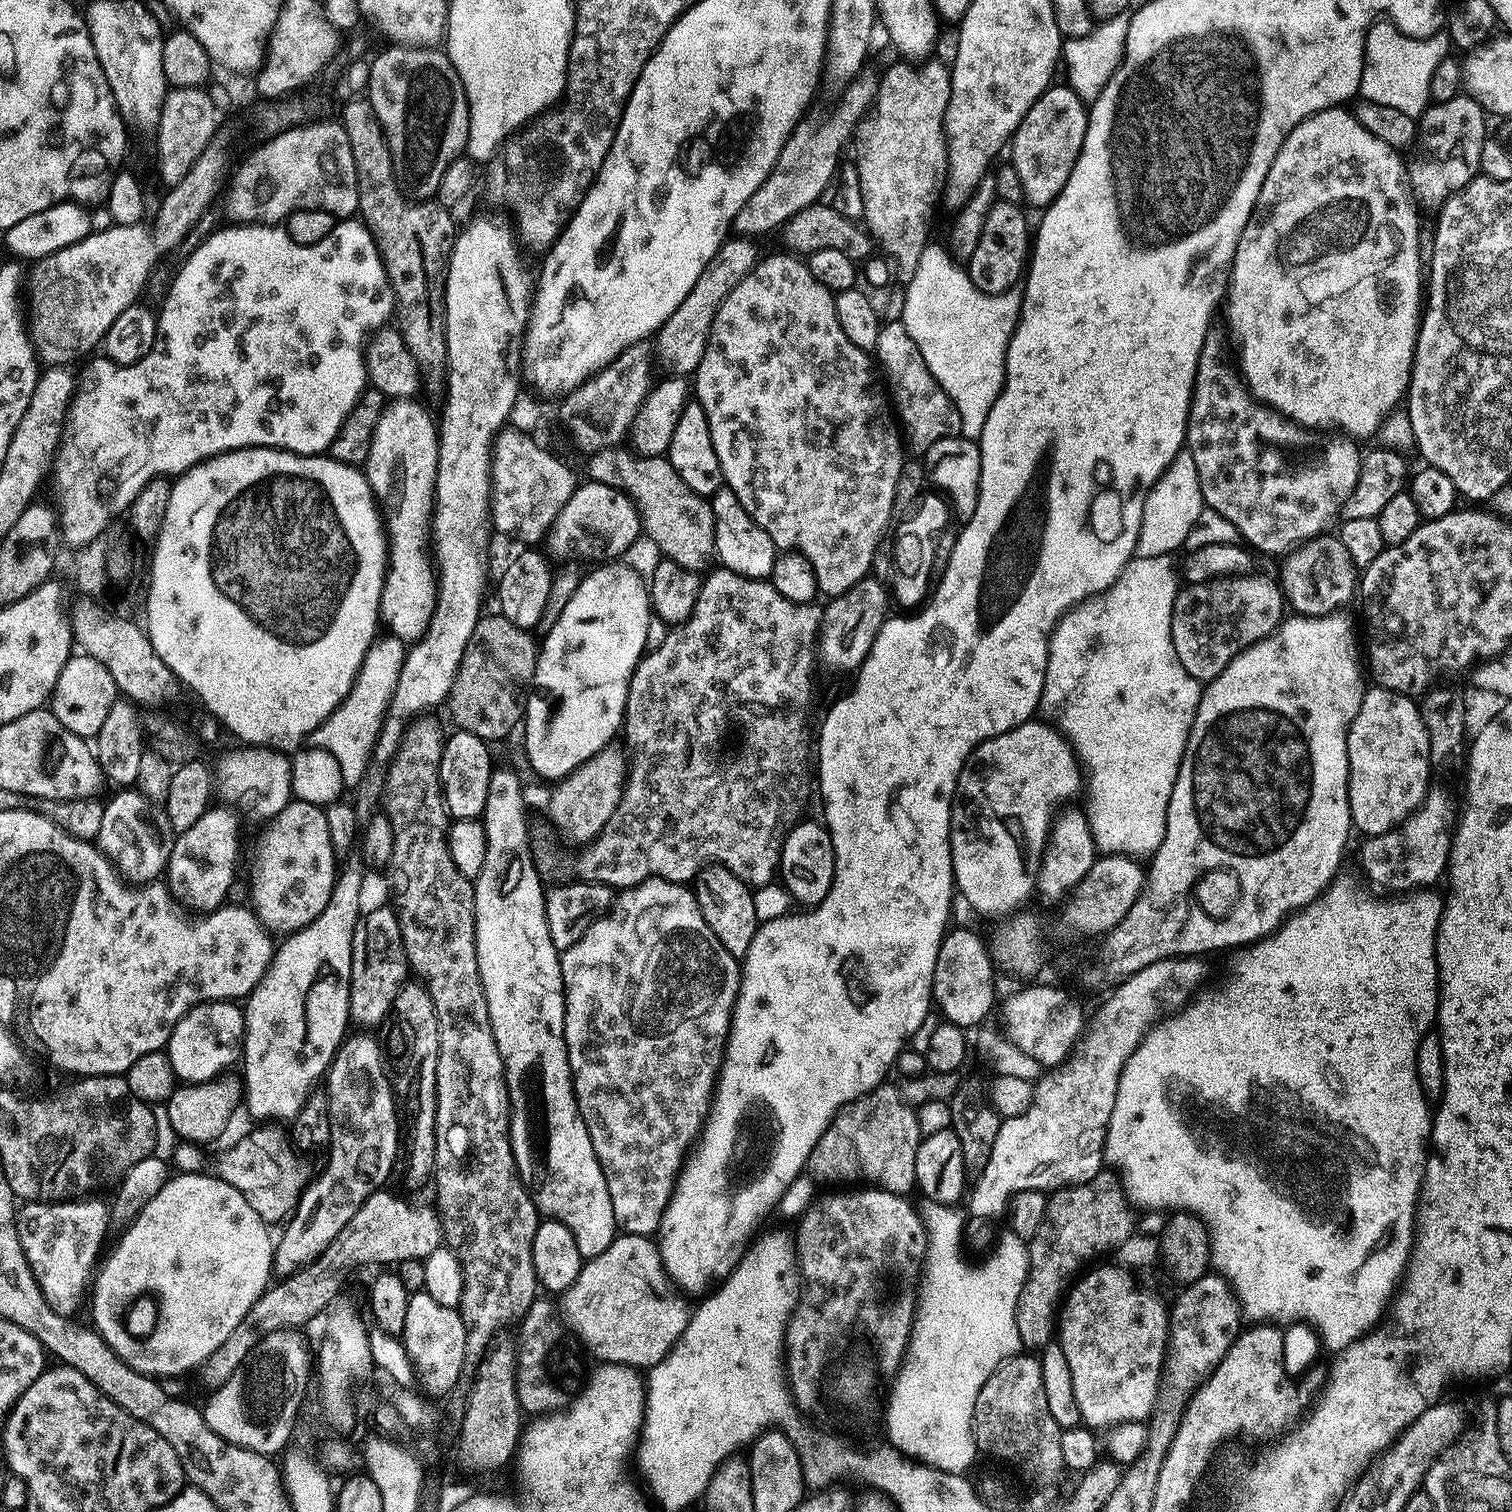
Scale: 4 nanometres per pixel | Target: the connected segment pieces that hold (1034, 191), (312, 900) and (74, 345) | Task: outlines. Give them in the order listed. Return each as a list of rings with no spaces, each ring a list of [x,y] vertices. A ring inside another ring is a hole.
[[[1067,83],[1049,86],[1037,98],[1034,106],[1030,106],[1012,135],[1010,167],[1018,170],[1018,176],[1022,178],[1025,201],[1029,205],[1032,203],[1037,210],[1053,204],[1066,186],[1084,145],[1088,113],[1086,101],[1073,88],[1069,88]]]
[[[293,799],[272,820],[267,821],[264,833],[256,844],[256,861],[252,864],[252,901],[251,907],[256,917],[263,922],[269,933],[291,934],[305,928],[322,910],[326,910],[326,902],[330,902],[332,888],[336,885],[338,852],[332,847],[329,827],[326,822],[325,809],[319,804]]]
[[[126,225],[124,227],[119,226],[109,226],[110,228],[106,229],[105,232],[100,232],[100,230],[93,231],[91,236],[87,236],[85,240],[79,240],[74,246],[70,246],[69,248],[63,248],[62,250],[58,250],[53,256],[45,256],[43,260],[39,261],[35,265],[36,270],[31,271],[30,280],[32,284],[32,312],[36,315],[36,328],[31,329],[30,335],[32,338],[33,345],[36,350],[37,357],[45,365],[48,366],[68,366],[73,362],[71,360],[76,360],[79,356],[84,356],[88,351],[91,350],[92,347],[99,345],[101,341],[104,339],[104,335],[108,333],[110,330],[110,326],[114,326],[114,318],[118,318],[118,314],[122,314],[122,310],[126,310],[129,308],[131,304],[137,303],[141,299],[142,293],[145,291],[146,285],[149,283],[150,277],[157,267],[158,261],[158,251],[157,248],[150,239],[146,238],[145,233],[140,233],[141,229],[134,225]],[[92,272],[98,272],[96,274],[96,278],[98,278],[98,286],[96,286],[96,290],[98,290],[98,294],[96,294],[96,300],[98,300],[98,308],[92,308]]]

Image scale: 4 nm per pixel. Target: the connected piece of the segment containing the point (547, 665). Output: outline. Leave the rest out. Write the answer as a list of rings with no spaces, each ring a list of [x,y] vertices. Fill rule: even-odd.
[[[606,562],[602,568],[596,568],[592,573],[585,575],[577,590],[574,591],[570,602],[562,610],[561,616],[554,623],[553,628],[543,637],[538,648],[536,657],[536,672],[532,675],[532,682],[535,691],[527,697],[524,718],[522,721],[522,732],[524,728],[524,752],[528,755],[528,764],[540,776],[545,776],[551,782],[559,782],[571,775],[576,768],[580,768],[592,756],[598,754],[602,749],[609,747],[613,743],[612,735],[621,731],[624,722],[624,707],[628,701],[628,687],[632,681],[632,675],[640,662],[641,656],[646,652],[646,626],[653,616],[650,607],[650,597],[645,581],[640,581],[624,562]]]

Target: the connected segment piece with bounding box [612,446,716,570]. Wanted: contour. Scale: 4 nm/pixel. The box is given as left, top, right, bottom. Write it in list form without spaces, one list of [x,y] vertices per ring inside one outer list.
[[[617,446],[612,448],[612,464],[616,464],[612,476],[624,480],[623,491],[632,497],[632,503],[640,511],[643,535],[656,543],[659,555],[678,562],[683,568],[700,570],[716,547],[711,503],[684,485],[667,455],[642,456],[627,447]]]

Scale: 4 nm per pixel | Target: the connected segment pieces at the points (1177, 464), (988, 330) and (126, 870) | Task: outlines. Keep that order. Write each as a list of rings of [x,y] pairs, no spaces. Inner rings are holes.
[[[1186,450],[1170,462],[1163,474],[1147,489],[1148,497],[1142,512],[1142,526],[1135,555],[1142,558],[1171,557],[1188,540],[1188,535],[1196,528],[1200,515],[1206,512],[1202,498],[1202,486],[1198,482],[1198,466],[1194,466],[1194,454]]]
[[[936,242],[922,250],[918,270],[904,292],[902,323],[914,338],[914,346],[922,350],[930,374],[954,402],[960,415],[960,435],[979,441],[990,406],[1004,389],[1004,363],[1012,332],[1020,321],[1021,293],[1009,290],[991,296],[978,290],[967,271]]]
[[[120,790],[104,804],[102,827],[95,843],[112,867],[133,886],[151,884],[165,875],[172,853],[174,833],[163,814],[152,817],[153,805],[138,790]]]

